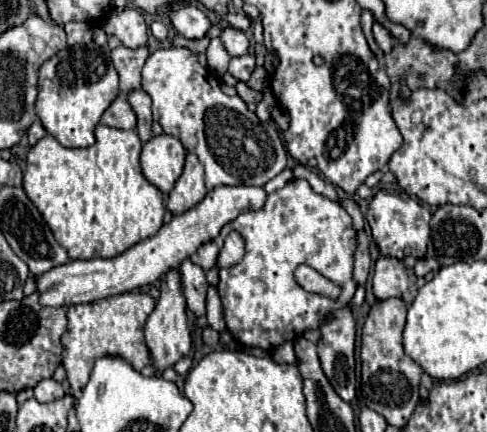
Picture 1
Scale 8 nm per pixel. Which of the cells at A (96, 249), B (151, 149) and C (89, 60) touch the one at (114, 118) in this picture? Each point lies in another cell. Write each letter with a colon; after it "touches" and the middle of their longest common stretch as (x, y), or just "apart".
A: touches (116, 128)
B: apart
C: touches (107, 108)

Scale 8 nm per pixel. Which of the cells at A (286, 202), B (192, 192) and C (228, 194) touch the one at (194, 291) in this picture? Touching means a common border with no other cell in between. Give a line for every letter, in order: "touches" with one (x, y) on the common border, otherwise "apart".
A: touches (198, 264)
B: apart
C: touches (182, 261)

